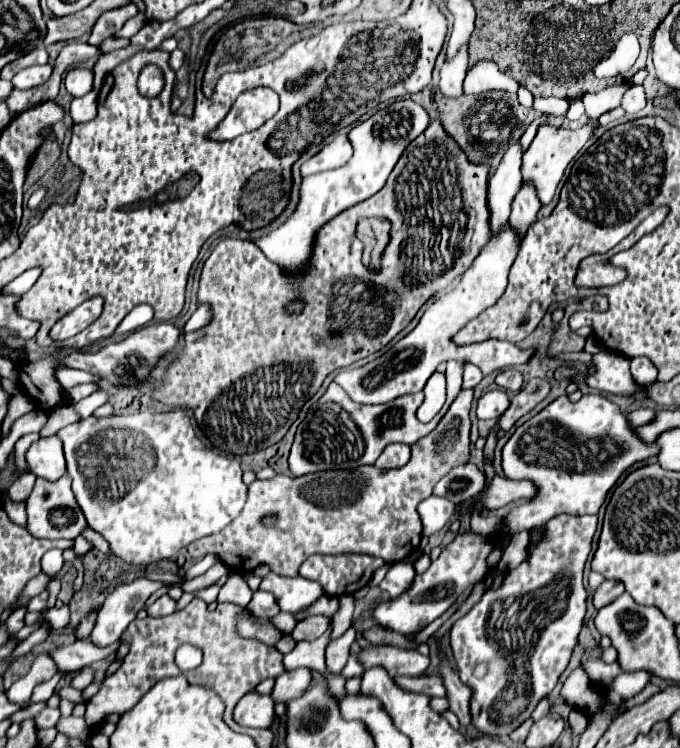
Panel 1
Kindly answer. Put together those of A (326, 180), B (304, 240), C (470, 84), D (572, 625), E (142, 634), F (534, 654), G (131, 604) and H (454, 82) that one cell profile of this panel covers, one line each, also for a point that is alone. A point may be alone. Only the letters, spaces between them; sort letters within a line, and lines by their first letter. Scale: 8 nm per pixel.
A B
C
D F
E
G
H

